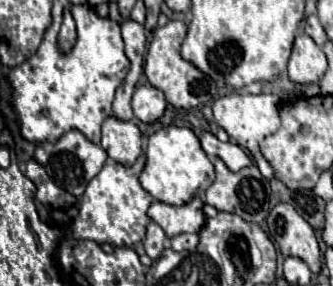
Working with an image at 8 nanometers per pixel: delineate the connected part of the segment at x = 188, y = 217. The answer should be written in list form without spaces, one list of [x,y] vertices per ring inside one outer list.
[[[155,199],[151,203],[147,215],[151,221],[161,225],[167,239],[171,239],[181,233],[197,233],[205,225],[201,205],[203,205],[201,199],[193,199],[191,203],[187,203],[183,207],[173,207],[173,205],[167,205],[167,203],[161,203]]]

